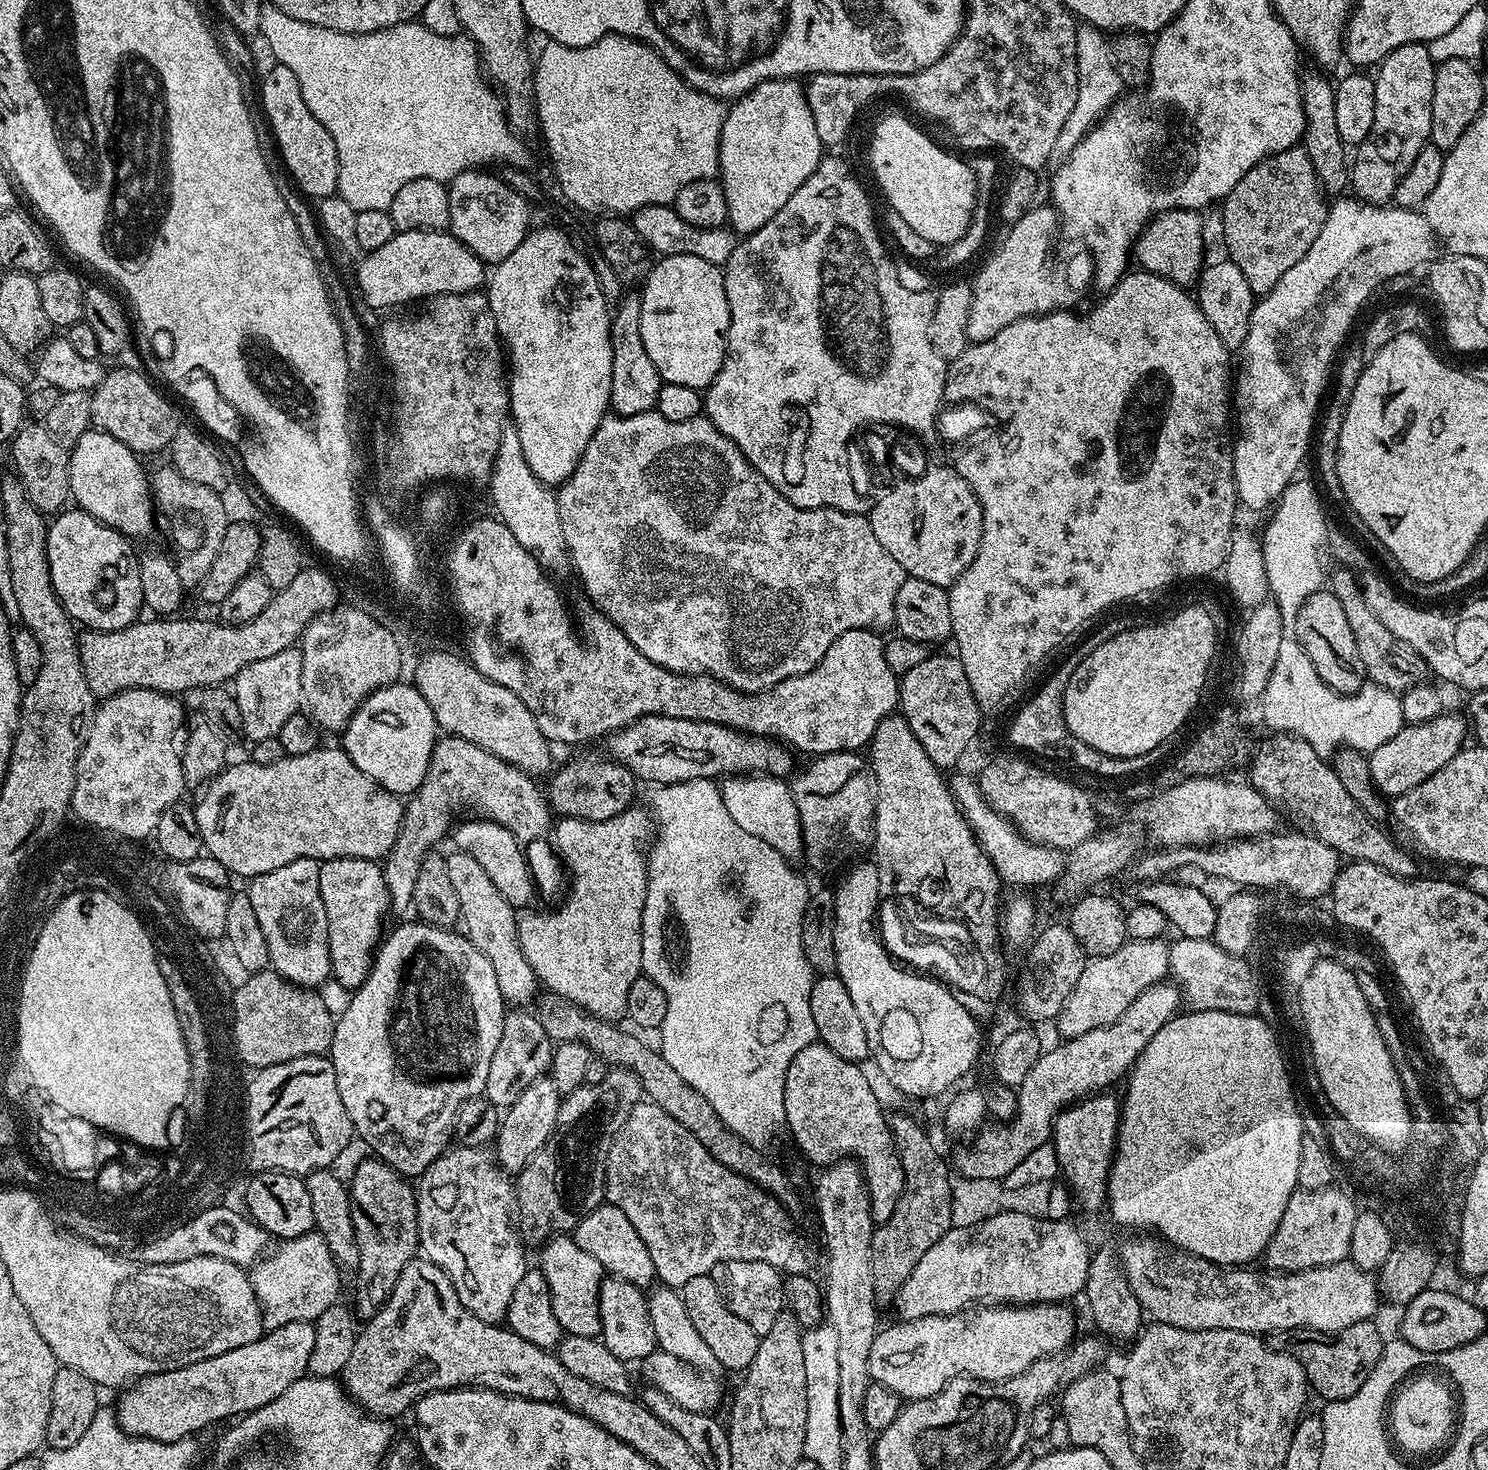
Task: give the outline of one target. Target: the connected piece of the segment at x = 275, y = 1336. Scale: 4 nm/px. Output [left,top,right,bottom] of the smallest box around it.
[114,1321,314,1442]

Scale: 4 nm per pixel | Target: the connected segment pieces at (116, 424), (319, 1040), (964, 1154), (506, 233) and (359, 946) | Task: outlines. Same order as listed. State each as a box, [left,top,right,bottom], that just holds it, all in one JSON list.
[[90,368,182,454],[236,970,336,1066],[954,982,1182,1181],[448,170,530,266],[320,856,390,990]]

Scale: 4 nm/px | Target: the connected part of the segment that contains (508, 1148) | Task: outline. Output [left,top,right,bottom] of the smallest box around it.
[494,1074,562,1174]

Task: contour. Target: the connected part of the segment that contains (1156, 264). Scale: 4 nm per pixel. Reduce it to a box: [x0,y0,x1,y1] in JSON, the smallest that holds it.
[1134,208,1205,286]

